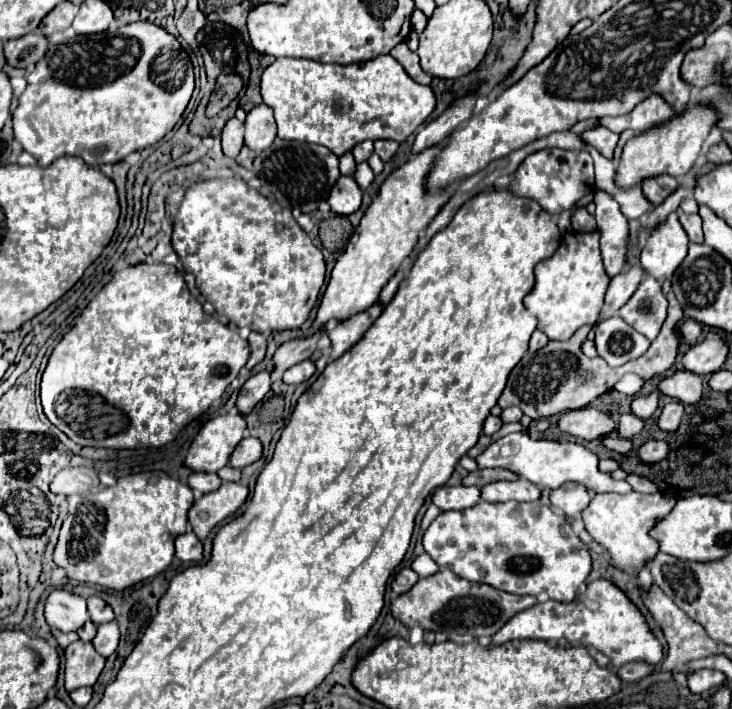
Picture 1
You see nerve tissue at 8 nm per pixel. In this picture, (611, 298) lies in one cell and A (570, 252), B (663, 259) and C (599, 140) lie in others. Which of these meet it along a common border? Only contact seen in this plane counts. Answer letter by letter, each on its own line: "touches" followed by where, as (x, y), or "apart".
A: touches (604, 299)
B: touches (643, 269)
C: apart

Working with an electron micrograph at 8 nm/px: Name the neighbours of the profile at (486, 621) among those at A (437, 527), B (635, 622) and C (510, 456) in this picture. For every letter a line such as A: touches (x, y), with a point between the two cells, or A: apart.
A: touches (489, 584)
B: touches (514, 615)
C: apart

